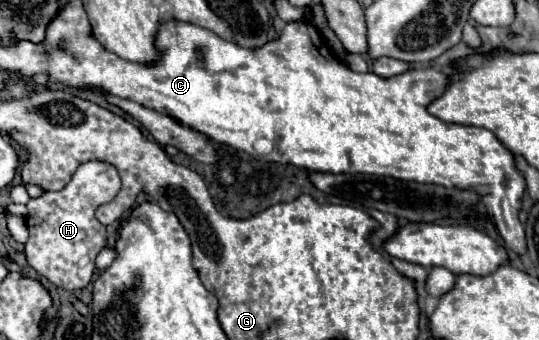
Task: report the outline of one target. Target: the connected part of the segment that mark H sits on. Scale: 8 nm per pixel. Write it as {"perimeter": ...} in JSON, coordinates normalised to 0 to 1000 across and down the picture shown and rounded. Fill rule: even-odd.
{"perimeter":[[[167,471],[145,488],[122,553],[82,565],[74,582],[56,588],[48,600],[48,665],[56,682],[48,712],[52,776],[108,847],[126,859],[156,847],[178,806],[178,747],[197,724],[197,671],[178,647],[174,624],[182,606],[212,588],[223,541],[223,512],[208,482]]]}

